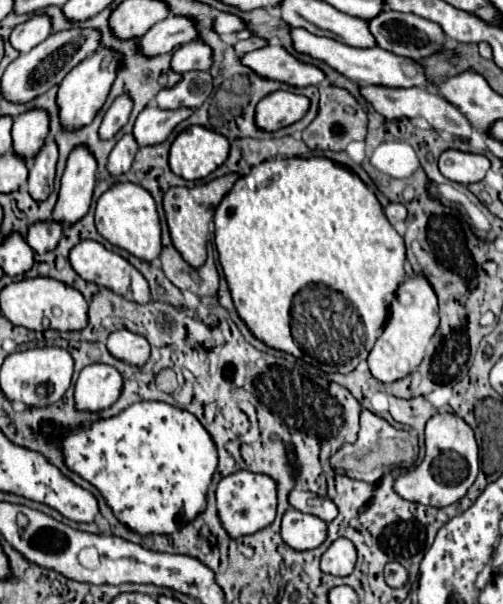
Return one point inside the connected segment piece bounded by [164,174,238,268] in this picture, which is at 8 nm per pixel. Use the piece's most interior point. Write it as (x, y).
(189, 211)

